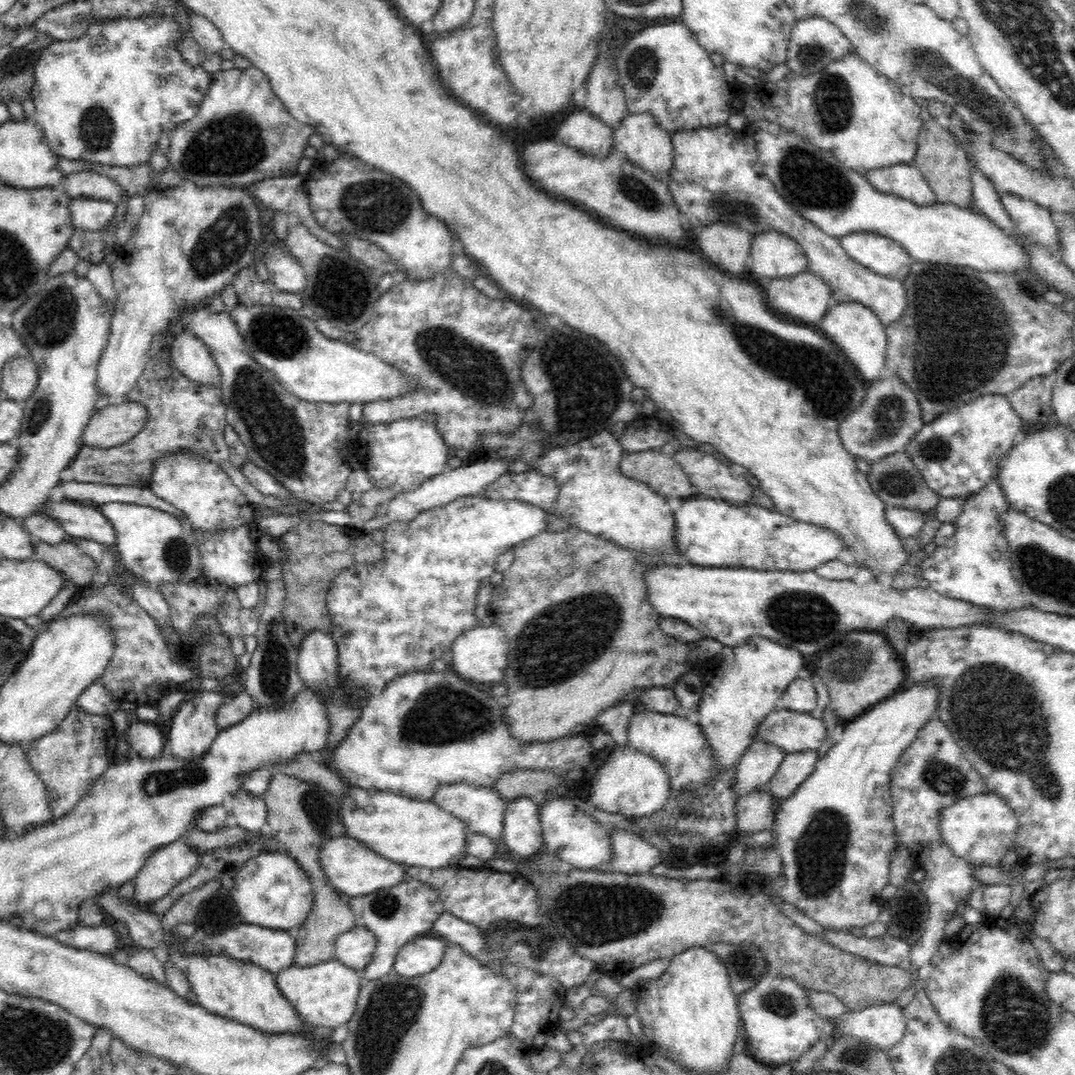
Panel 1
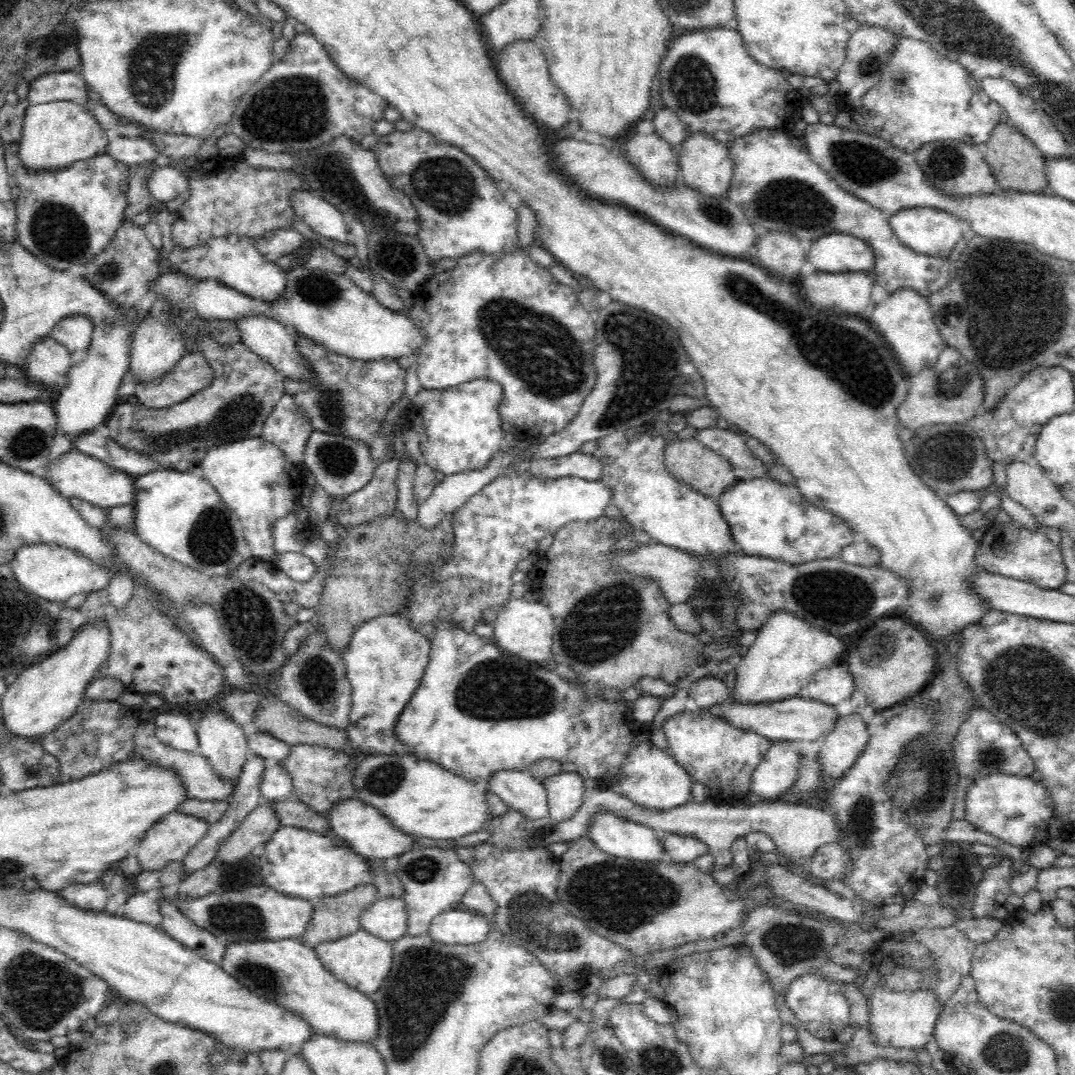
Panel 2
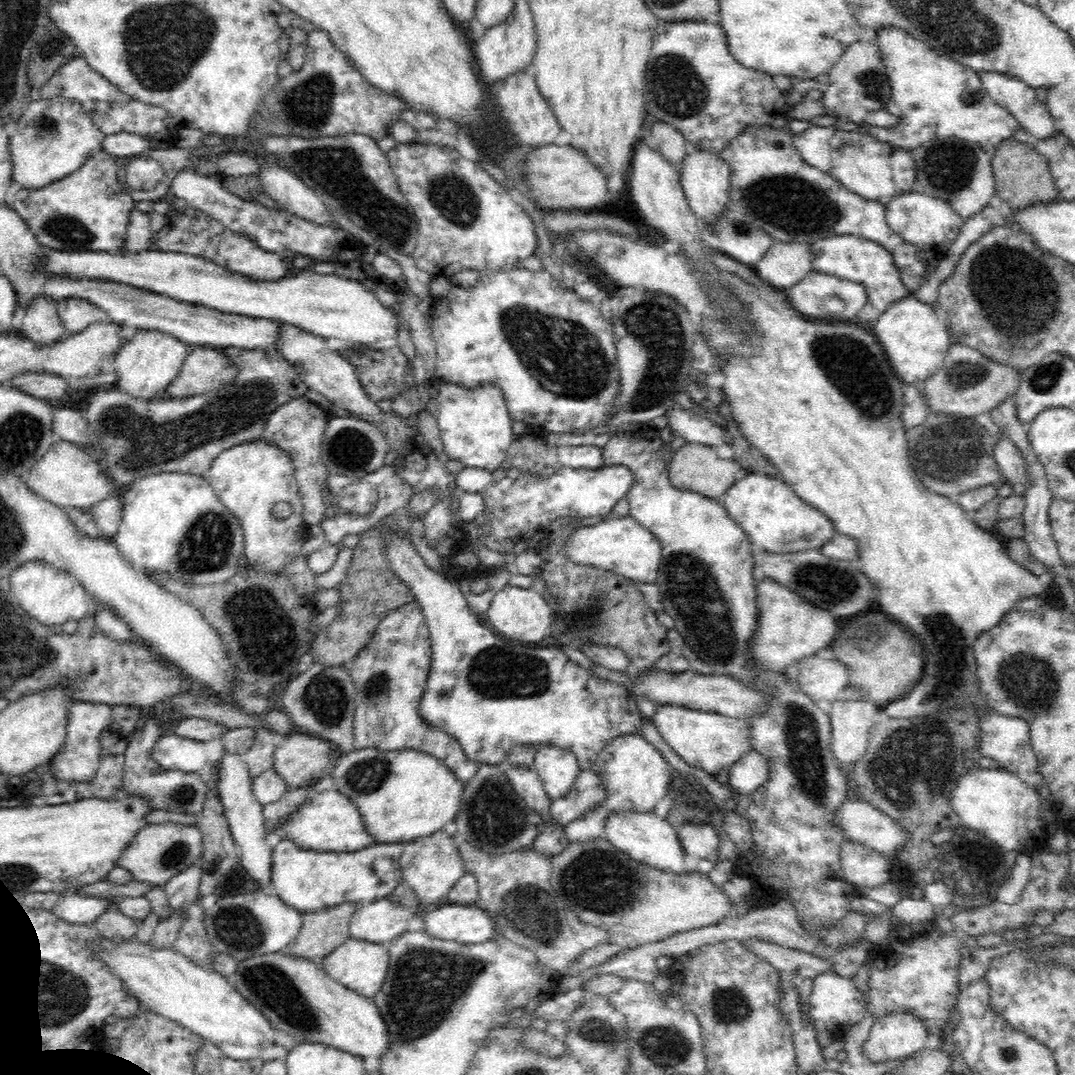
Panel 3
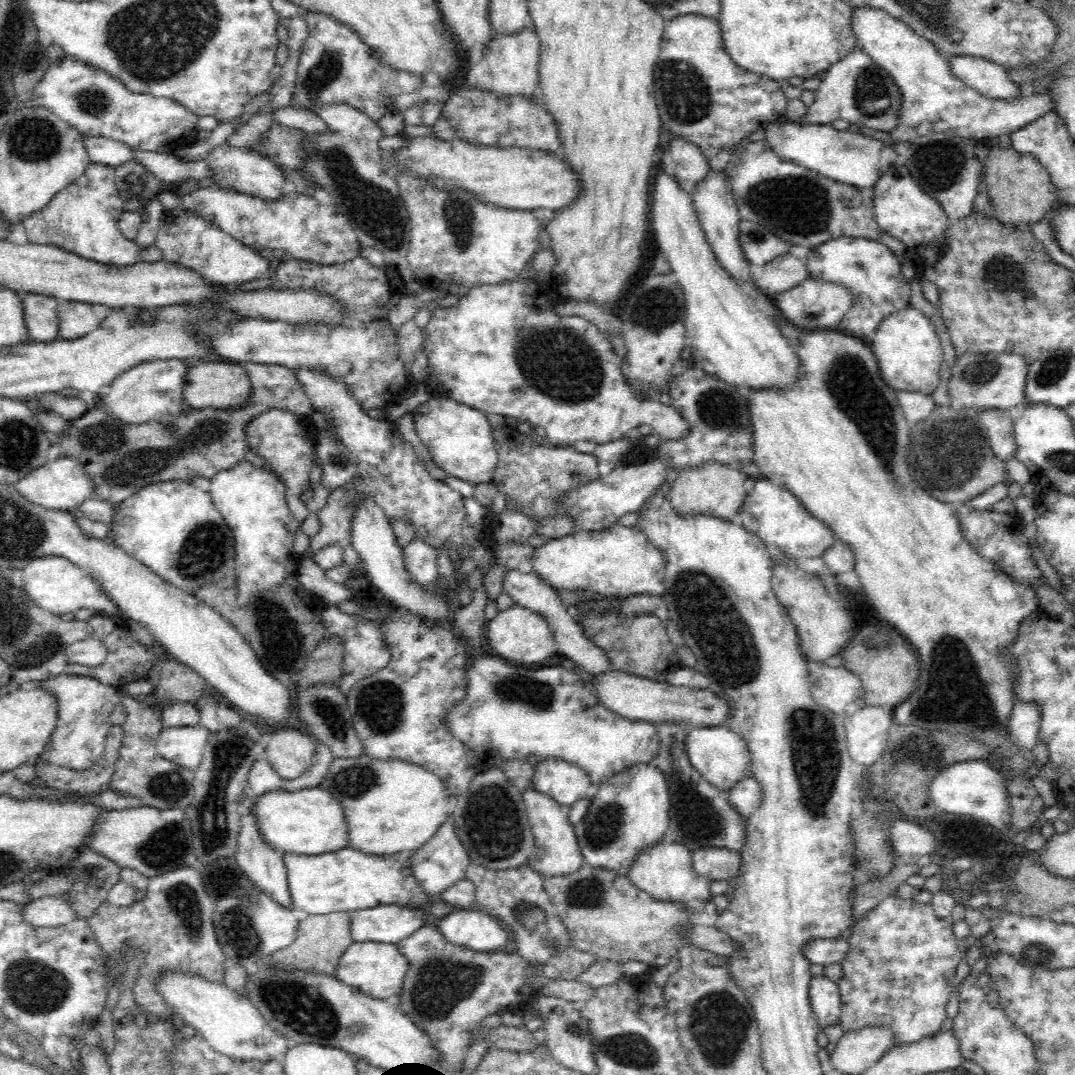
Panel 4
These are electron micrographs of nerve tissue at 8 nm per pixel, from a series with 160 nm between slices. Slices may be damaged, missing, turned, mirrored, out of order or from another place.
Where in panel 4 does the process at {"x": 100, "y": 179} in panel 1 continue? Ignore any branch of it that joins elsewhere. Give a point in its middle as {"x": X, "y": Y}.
{"x": 102, "y": 151}

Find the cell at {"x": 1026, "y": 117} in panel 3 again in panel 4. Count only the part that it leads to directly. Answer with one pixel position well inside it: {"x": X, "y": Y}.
{"x": 989, "y": 79}

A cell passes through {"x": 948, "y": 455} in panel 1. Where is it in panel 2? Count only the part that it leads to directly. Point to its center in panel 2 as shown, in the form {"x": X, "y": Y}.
{"x": 1009, "y": 434}

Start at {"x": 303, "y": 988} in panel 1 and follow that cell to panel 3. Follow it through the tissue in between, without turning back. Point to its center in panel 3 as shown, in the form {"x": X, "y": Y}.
{"x": 363, "y": 967}

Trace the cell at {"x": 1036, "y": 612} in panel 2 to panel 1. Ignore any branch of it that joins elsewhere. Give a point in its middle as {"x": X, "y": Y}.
{"x": 804, "y": 612}

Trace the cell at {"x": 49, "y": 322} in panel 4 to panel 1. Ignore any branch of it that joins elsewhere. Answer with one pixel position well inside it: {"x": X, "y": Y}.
{"x": 3, "y": 422}

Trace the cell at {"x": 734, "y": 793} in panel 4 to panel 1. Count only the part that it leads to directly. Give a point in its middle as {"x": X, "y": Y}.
{"x": 756, "y": 768}

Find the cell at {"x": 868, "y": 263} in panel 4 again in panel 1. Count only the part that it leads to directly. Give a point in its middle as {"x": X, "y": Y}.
{"x": 775, "y": 255}

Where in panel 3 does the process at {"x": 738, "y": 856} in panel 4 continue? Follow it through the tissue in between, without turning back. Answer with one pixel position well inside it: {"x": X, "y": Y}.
{"x": 698, "y": 841}

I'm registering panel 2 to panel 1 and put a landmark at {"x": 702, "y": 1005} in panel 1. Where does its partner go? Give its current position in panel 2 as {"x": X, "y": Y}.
{"x": 740, "y": 990}

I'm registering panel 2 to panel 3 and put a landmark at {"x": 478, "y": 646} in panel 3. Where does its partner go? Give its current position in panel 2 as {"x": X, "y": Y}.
{"x": 479, "y": 663}

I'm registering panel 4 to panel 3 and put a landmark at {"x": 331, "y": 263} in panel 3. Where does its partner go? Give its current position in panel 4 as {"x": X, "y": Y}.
{"x": 321, "y": 265}

